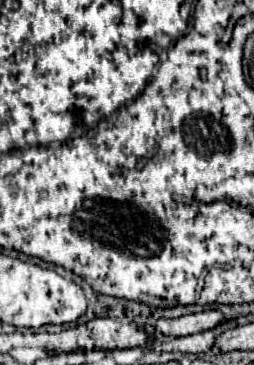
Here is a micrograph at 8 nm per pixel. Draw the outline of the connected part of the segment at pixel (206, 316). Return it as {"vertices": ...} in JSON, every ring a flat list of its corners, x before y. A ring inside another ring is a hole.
{"vertices":[[204,310,198,314,186,314,174,320,158,320,156,330,164,336,190,336,206,330,214,330,218,324,222,324,224,314,220,310]]}

